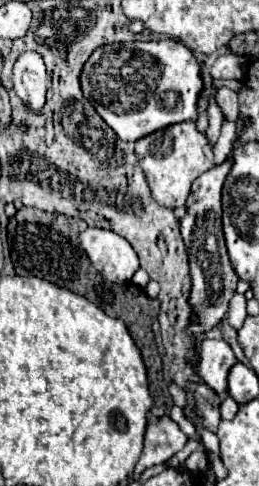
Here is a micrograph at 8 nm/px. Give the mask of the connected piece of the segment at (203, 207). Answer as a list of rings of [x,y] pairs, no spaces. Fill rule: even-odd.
[[[230,152],[222,164],[210,168],[192,184],[192,190],[186,202],[188,212],[180,222],[182,238],[186,242],[188,256],[190,256],[190,272],[192,272],[190,302],[194,304],[194,296],[196,296],[196,314],[200,322],[196,326],[198,330],[214,328],[228,312],[228,302],[236,294],[238,276],[230,264],[224,232],[222,232],[222,184],[226,176],[230,174],[232,164],[234,164],[234,154]]]

